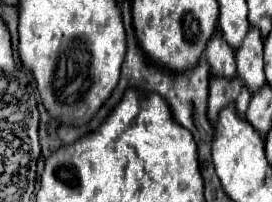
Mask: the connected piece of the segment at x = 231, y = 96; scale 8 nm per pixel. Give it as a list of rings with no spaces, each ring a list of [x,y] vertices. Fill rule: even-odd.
[[[213,76],[209,82],[209,120],[217,122],[217,114],[229,104],[233,104],[237,114],[245,118],[249,98],[251,98],[251,92],[239,78],[227,80],[227,78]]]

